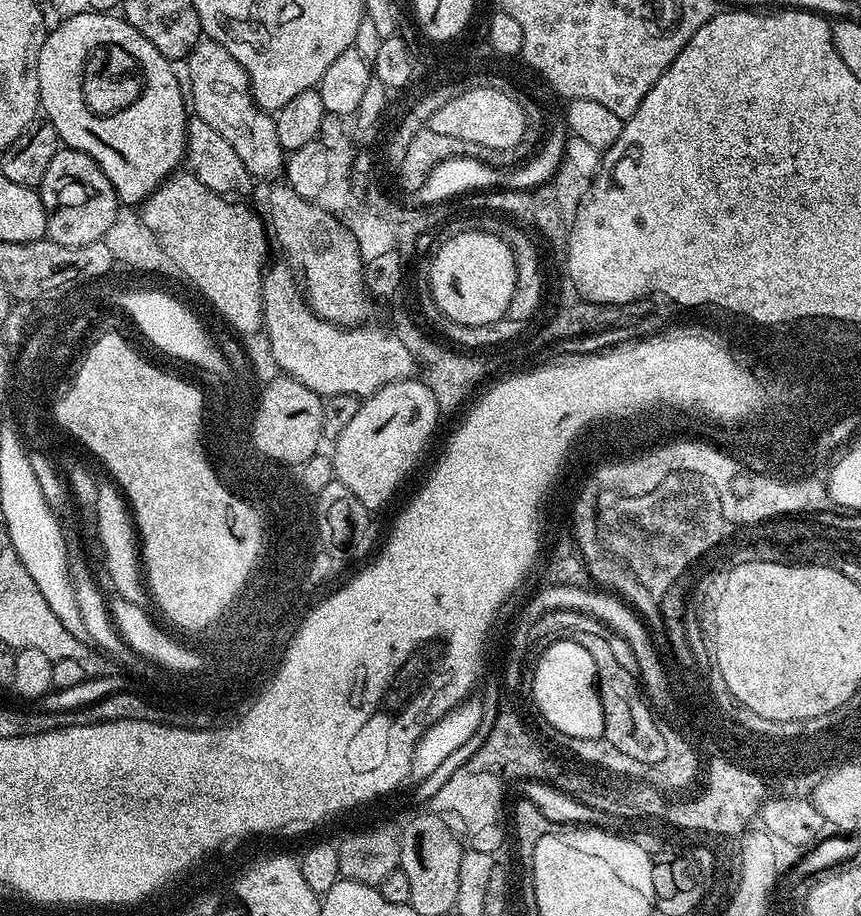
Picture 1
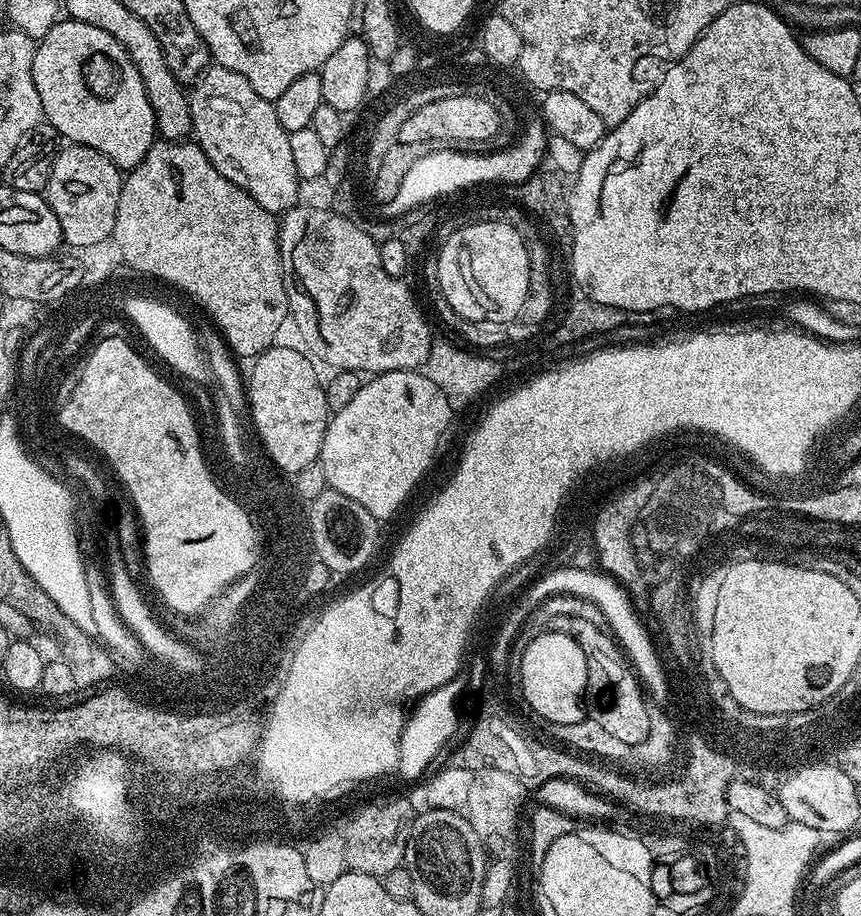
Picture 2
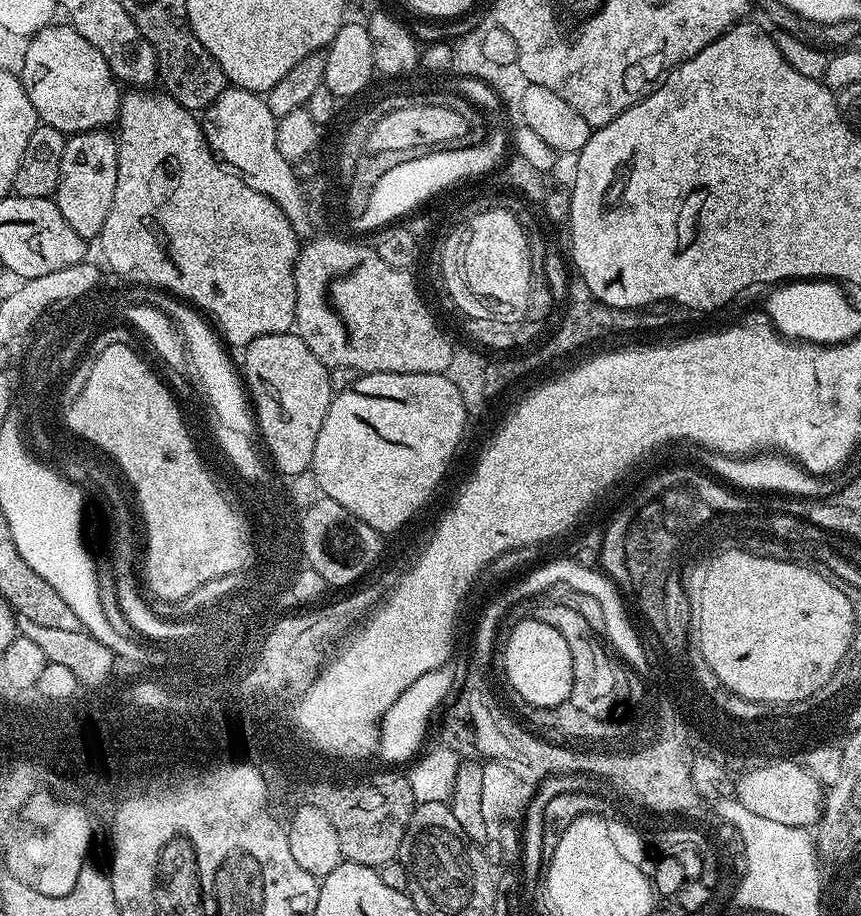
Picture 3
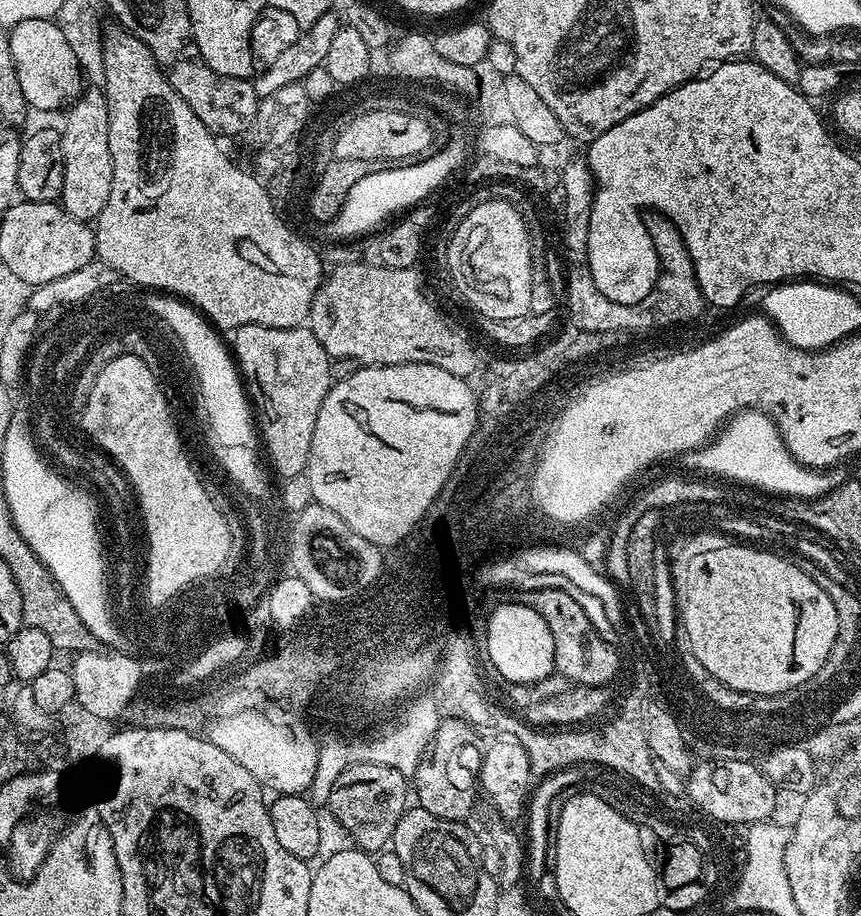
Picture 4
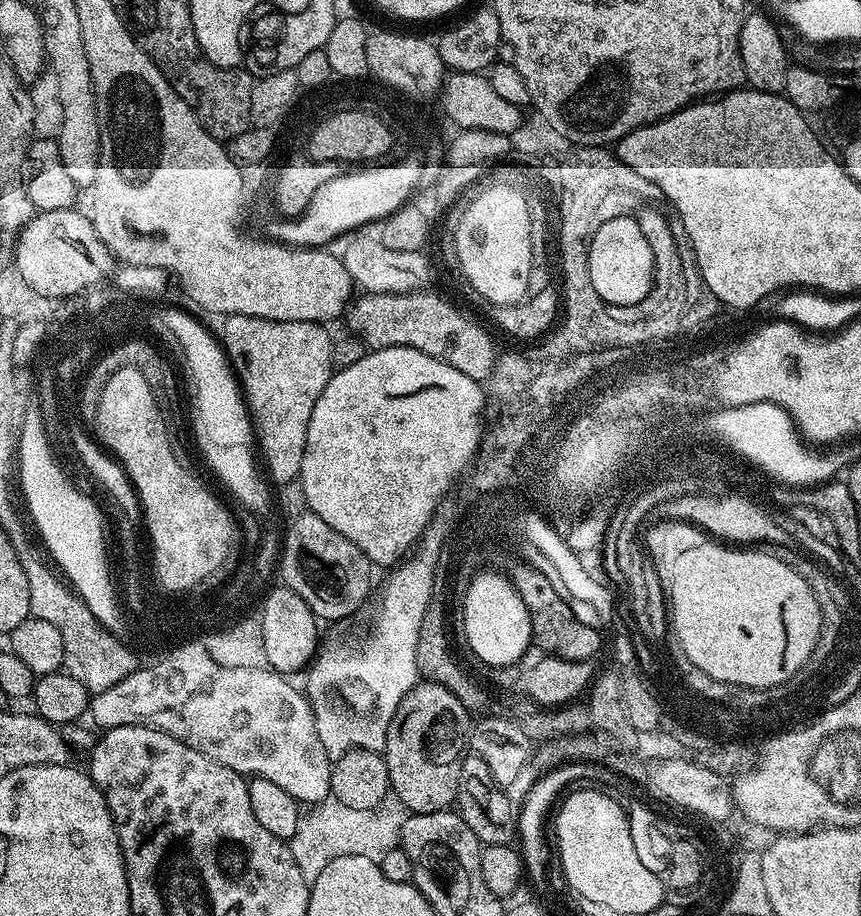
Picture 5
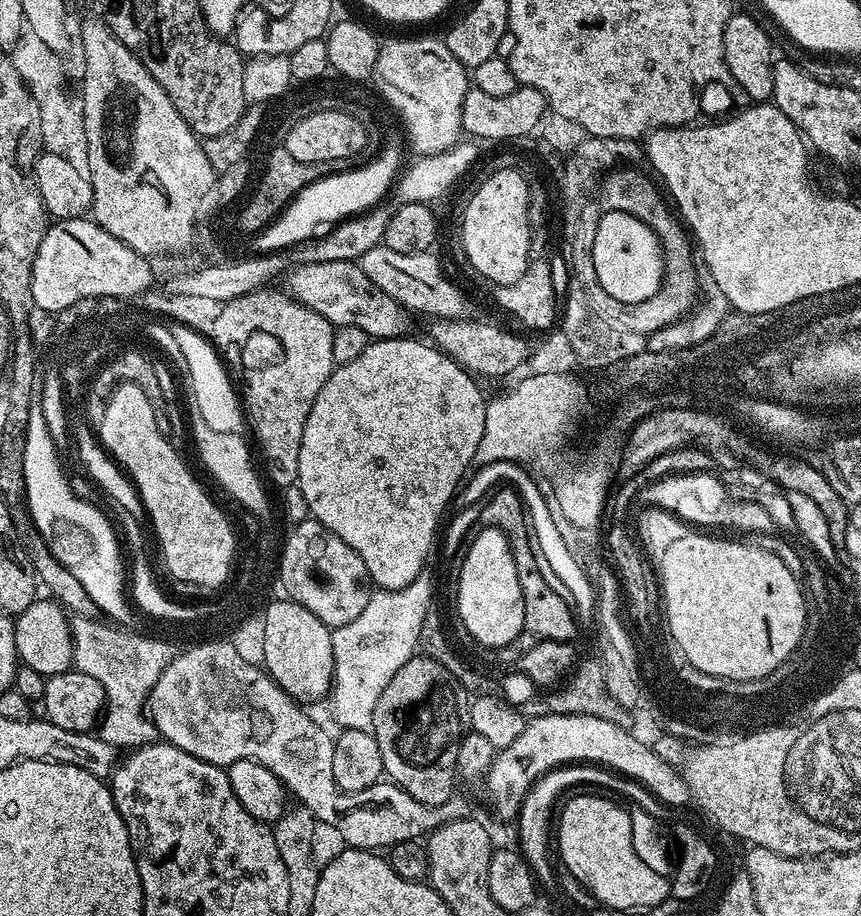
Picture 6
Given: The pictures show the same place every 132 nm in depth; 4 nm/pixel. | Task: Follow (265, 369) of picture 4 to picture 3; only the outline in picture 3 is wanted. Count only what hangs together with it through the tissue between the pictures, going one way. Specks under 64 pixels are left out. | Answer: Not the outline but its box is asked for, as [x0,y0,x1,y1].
[242,330,334,476]

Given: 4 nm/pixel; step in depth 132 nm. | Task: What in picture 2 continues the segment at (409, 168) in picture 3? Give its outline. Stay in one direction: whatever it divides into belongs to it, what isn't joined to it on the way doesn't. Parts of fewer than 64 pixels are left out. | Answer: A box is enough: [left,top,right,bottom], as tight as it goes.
[391,111,549,212]

